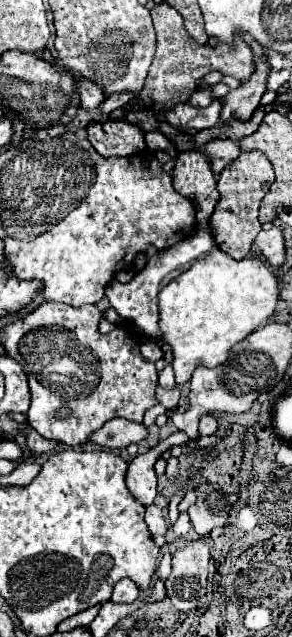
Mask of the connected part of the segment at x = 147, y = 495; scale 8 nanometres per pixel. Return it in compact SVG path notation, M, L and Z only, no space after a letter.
M177 431L162 440L143 455L137 455L128 465L126 473L126 485L131 493L135 493L143 505L151 505L157 495L157 475L154 465L162 453L173 445L183 445L189 442L189 438L183 431Z

